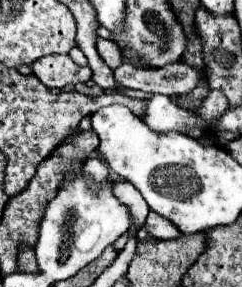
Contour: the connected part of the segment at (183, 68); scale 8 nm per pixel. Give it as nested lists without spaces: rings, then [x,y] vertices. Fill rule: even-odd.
[[[123,63],[115,69],[119,85],[161,95],[187,95],[203,77],[203,71],[197,71],[187,63],[173,63],[159,69],[139,69],[131,63]]]

